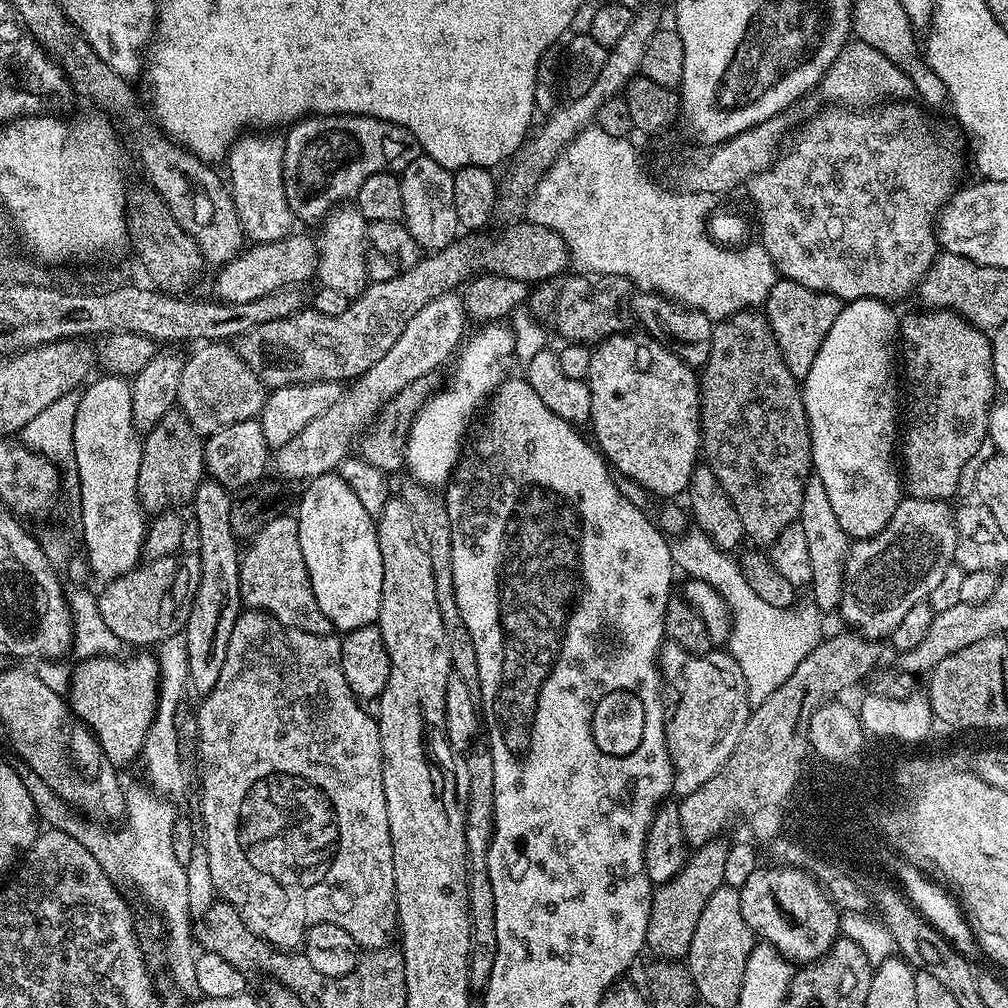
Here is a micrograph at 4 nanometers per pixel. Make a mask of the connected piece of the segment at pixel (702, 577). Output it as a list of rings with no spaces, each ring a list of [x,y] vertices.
[[[690,530],[678,540],[671,545],[673,565],[679,571],[681,569],[685,577],[713,586],[730,607],[731,636],[726,646],[729,655],[741,667],[749,707],[756,708],[790,678],[802,659],[812,653],[823,639],[822,613],[811,600],[797,601],[793,607],[778,607],[763,601],[746,582],[739,563],[729,553],[714,546],[704,532]]]

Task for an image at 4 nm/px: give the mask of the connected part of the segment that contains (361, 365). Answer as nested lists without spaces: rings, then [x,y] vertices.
[[[523,223],[512,224],[492,237],[461,235],[446,247],[425,255],[412,268],[396,273],[394,278],[369,283],[342,314],[331,316],[315,310],[299,310],[292,316],[250,329],[239,337],[240,357],[268,390],[308,384],[312,380],[351,382],[368,372],[398,342],[398,334],[406,330],[406,322],[426,302],[434,302],[434,298],[459,289],[460,283],[463,285],[484,273],[518,278],[529,286],[557,279],[570,264],[566,242],[554,230]]]

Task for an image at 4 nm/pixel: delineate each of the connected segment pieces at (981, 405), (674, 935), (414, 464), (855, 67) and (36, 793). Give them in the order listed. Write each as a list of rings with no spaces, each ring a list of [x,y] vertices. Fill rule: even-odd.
[[[924,310],[921,316],[908,316],[899,321],[898,340],[904,344],[904,392],[908,395],[908,429],[902,432],[902,448],[904,444],[904,468],[902,464],[902,484],[907,495],[911,498],[922,498],[923,500],[951,501],[955,494],[956,487],[960,484],[960,475],[964,467],[976,456],[976,451],[988,440],[988,413],[992,411],[994,397],[998,392],[994,370],[992,369],[992,342],[987,331],[975,328],[968,323],[963,316],[959,316],[951,310]]]
[[[715,838],[695,849],[682,866],[682,870],[678,870],[678,874],[674,874],[670,882],[659,885],[653,891],[650,922],[644,943],[647,951],[656,955],[657,961],[680,962],[687,957],[690,942],[694,942],[694,929],[698,927],[698,918],[702,918],[702,910],[706,910],[710,894],[725,887],[724,867],[729,845],[723,844],[722,841],[723,839]]]
[[[488,322],[477,328],[480,329],[473,336],[471,333],[455,353],[456,365],[444,392],[433,391],[408,425],[404,440],[406,472],[412,475],[409,477],[415,483],[423,484],[425,488],[440,490],[451,481],[462,451],[460,443],[464,435],[466,440],[473,423],[472,415],[476,411],[479,413],[496,387],[509,379],[508,367],[514,364],[515,336],[507,323]]]
[[[849,39],[844,49],[820,79],[818,93],[828,106],[839,106],[849,110],[868,110],[881,102],[904,102],[913,95],[912,79],[886,54],[874,50],[866,42]],[[880,100],[880,101],[879,101]]]
[[[20,762],[15,765],[18,778],[22,780],[22,786],[29,792],[30,800],[34,804],[37,819],[48,828],[57,829],[60,833],[68,834],[70,838],[75,838],[89,850],[90,854],[98,860],[99,866],[107,871],[113,885],[119,888],[126,886],[138,886],[145,900],[162,916],[166,932],[166,958],[168,960],[168,970],[175,986],[190,1000],[201,997],[198,990],[198,978],[195,977],[194,962],[196,961],[196,946],[194,943],[194,924],[192,917],[192,907],[189,902],[189,876],[187,867],[175,857],[172,844],[172,828],[174,821],[178,818],[173,806],[152,792],[142,784],[127,785],[124,791],[124,823],[126,826],[116,828],[103,826],[101,821],[88,820],[80,814],[72,811],[71,805],[66,804],[56,792],[46,785],[38,774],[34,773],[30,767]]]

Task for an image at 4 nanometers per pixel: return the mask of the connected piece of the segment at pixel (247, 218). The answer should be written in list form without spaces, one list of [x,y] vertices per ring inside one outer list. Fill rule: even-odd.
[[[244,134],[232,145],[227,157],[228,174],[237,216],[249,241],[257,244],[282,240],[293,231],[294,217],[286,202],[286,190],[282,178],[284,136],[280,134]]]

